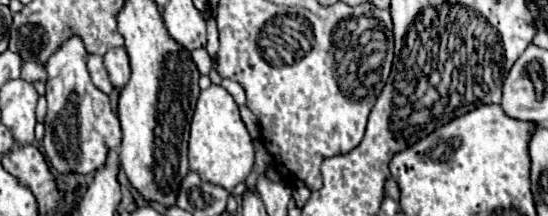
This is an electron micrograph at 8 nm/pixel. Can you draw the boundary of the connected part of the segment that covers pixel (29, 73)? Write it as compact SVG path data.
M26 62L26 64L22 64L22 80L26 80L26 82L46 80L46 68L38 62Z

